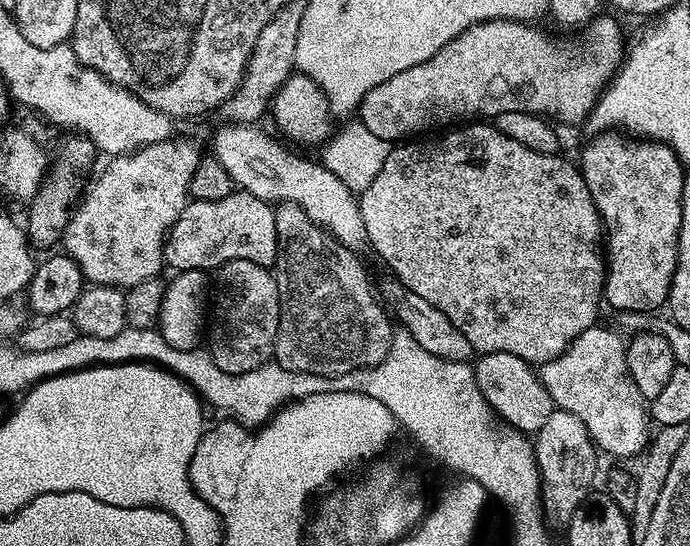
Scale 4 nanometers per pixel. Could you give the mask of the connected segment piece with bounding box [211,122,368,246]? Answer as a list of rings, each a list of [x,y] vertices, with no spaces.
[[[228,122],[216,132],[212,140],[211,155],[230,174],[233,185],[239,191],[254,194],[268,204],[297,204],[309,218],[331,234],[341,245],[364,244],[368,235],[362,226],[362,214],[357,197],[342,180],[330,174],[323,163],[299,156],[291,147],[283,148],[275,135],[267,136],[256,124]]]

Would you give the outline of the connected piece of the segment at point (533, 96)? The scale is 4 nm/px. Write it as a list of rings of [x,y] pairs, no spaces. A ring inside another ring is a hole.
[[[601,14],[591,20],[583,29],[581,44],[555,40],[536,28],[540,26],[523,20],[487,20],[470,26],[426,62],[386,78],[367,92],[358,109],[359,123],[389,142],[404,142],[469,118],[494,118],[510,110],[533,112],[561,125],[583,125],[624,63],[624,32],[612,16]]]

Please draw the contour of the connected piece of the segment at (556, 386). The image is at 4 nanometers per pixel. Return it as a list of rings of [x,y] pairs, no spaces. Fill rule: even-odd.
[[[595,324],[572,340],[562,355],[538,368],[542,386],[546,386],[553,405],[559,411],[581,419],[593,443],[603,453],[605,451],[620,458],[641,455],[650,441],[646,401],[630,375],[625,358],[626,348],[623,337],[621,339],[602,324]]]

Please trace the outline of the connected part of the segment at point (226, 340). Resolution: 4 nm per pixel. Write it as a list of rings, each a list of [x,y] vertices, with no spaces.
[[[245,260],[226,262],[221,268],[215,269],[206,351],[218,370],[237,376],[269,363],[276,351],[279,321],[278,286],[275,275],[269,269]]]

